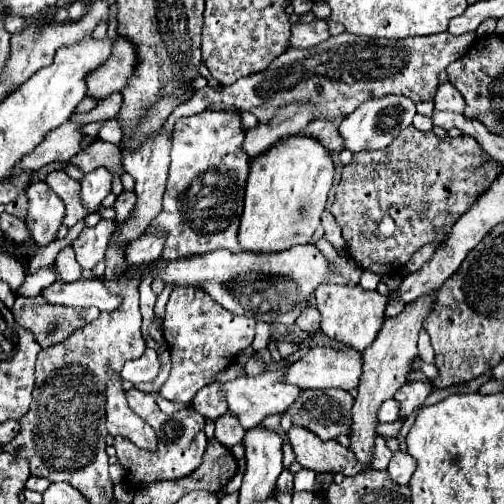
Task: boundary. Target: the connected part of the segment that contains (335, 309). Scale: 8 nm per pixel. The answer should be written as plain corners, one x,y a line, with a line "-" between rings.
323,284
315,292
317,310
321,312
321,330
329,338
345,344
355,346
355,350
365,350
373,344
377,332
385,322
385,306
387,296
381,296
377,290
369,292
357,286
339,286
339,284

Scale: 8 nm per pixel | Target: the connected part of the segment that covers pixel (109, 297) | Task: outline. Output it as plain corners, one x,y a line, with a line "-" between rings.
75,280
71,284
53,282
41,294
51,304
61,304
71,308
97,306
101,312
117,310
117,306
121,304
121,296
111,294
99,280

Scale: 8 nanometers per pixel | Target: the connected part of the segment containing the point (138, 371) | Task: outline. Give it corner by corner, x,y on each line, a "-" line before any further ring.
147,347
145,354
137,360
129,360
123,370
121,370
121,378
131,382
131,384
139,384
139,382
153,382
159,374
161,362
159,356
153,348

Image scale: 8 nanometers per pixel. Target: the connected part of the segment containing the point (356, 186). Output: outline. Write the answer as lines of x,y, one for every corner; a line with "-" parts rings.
407,126
391,142
391,146
377,152
359,152
353,156
353,162
343,168
331,214
343,232
349,256
363,270
389,274
389,270
405,266
405,262
421,246
431,242
443,244
457,218
477,202
477,198
495,182
495,178
499,178
501,172
503,168
499,168
499,162
495,162
495,158
491,158
471,136
439,138
433,132
421,132
413,126

